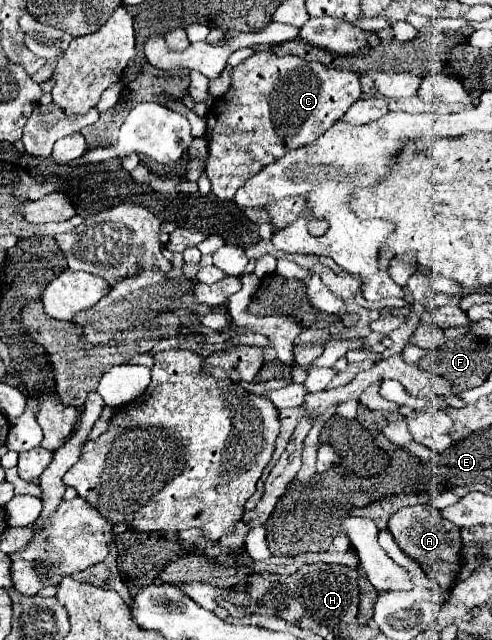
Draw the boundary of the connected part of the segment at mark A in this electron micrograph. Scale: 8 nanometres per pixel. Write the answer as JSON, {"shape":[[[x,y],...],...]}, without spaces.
{"shape":[[[414,505],[404,507],[398,513],[394,513],[388,521],[388,531],[394,535],[394,541],[398,547],[412,559],[416,559],[426,575],[436,579],[442,587],[452,587],[458,581],[458,569],[464,565],[462,561],[462,537],[460,527],[446,521],[434,505]]]}

